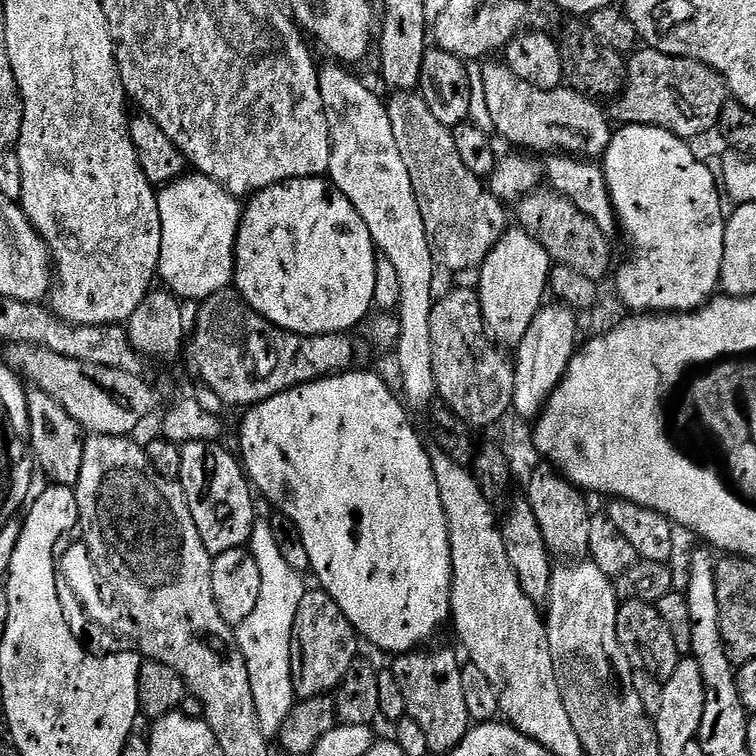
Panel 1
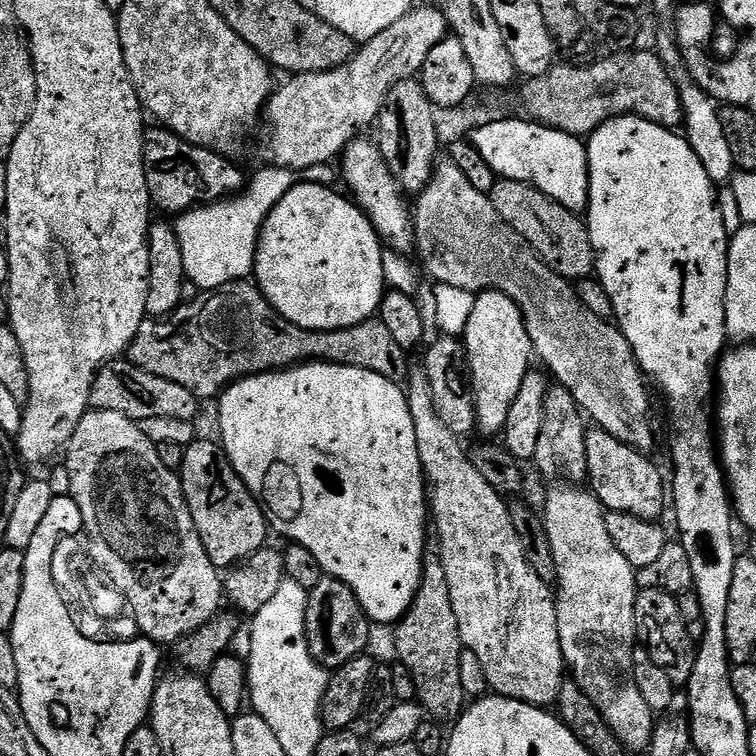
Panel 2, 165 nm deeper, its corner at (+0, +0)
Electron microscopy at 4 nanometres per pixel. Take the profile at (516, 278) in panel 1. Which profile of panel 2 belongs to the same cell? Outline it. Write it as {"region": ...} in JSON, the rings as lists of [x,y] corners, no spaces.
{"region":[[[481,292],[476,296],[474,302],[474,310],[470,313],[469,322],[466,323],[466,328],[462,335],[462,343],[464,345],[464,354],[466,357],[466,375],[470,381],[472,390],[472,401],[476,407],[476,427],[477,433],[481,432],[481,437],[496,438],[503,433],[506,426],[506,418],[510,418],[510,406],[514,406],[514,398],[518,398],[518,390],[522,390],[522,382],[526,378],[526,374],[530,371],[531,360],[534,360],[534,353],[532,351],[532,343],[530,342],[530,334],[524,325],[524,315],[518,310],[518,306],[510,298],[506,298],[506,294],[501,292]]]}

